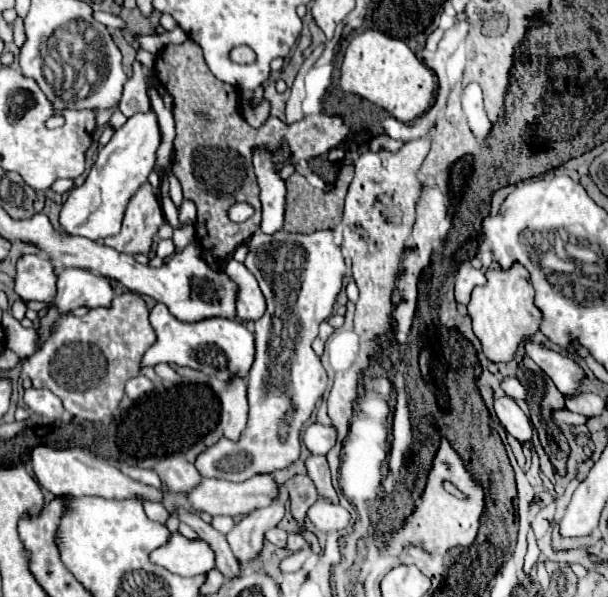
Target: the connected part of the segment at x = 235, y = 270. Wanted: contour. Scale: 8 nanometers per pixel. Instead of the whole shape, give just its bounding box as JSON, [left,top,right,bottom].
[223,259,267,321]

